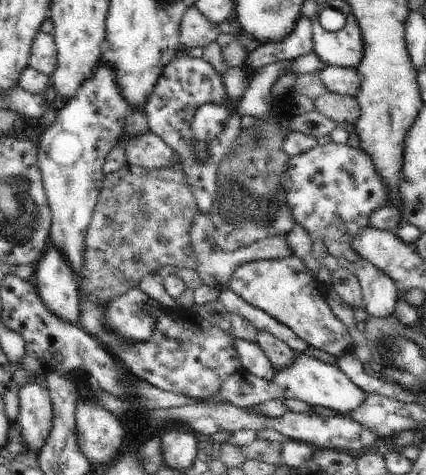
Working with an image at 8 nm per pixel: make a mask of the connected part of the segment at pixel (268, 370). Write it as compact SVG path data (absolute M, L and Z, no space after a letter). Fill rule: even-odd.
M232 336L232 339L234 339L236 353L240 357L245 374L254 374L256 377L266 379L266 381L272 381L274 375L276 375L276 369L259 344L244 341L244 339L238 339L234 336Z

